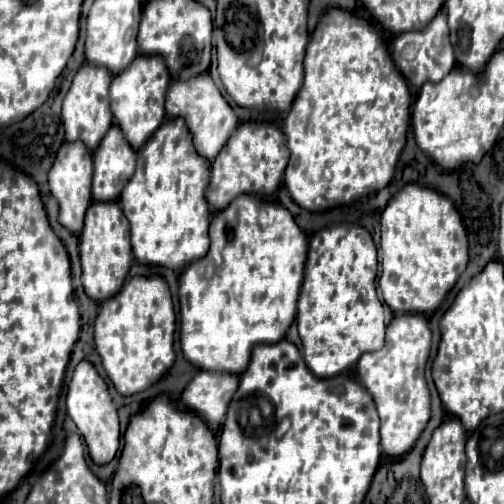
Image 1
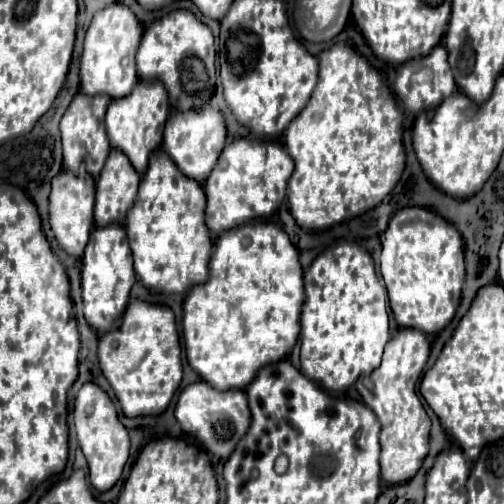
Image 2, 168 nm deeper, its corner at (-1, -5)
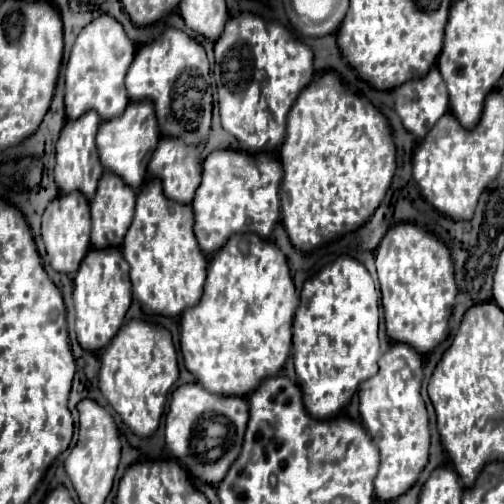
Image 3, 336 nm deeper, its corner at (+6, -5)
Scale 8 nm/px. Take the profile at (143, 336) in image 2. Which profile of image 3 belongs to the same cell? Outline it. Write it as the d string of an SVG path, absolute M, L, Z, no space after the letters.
M131 320L117 332L113 342L105 350L101 350L99 360L99 390L107 398L109 406L121 416L123 424L135 436L151 436L159 426L167 394L179 378L177 354L169 330L139 320Z

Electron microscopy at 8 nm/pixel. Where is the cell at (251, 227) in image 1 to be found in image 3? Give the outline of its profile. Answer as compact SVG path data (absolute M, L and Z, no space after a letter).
M233 234L211 258L201 302L181 316L181 352L185 368L211 394L249 396L265 378L277 376L283 370L291 350L291 322L297 304L299 296L283 252L271 240L263 240L257 234Z

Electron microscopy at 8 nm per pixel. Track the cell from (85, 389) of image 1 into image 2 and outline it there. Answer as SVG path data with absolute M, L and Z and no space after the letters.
M94 382L82 384L82 388L76 394L74 402L74 426L78 434L78 442L82 446L82 452L88 460L90 470L90 482L96 490L108 490L116 484L116 480L122 476L124 464L128 460L130 440L128 430L118 420L118 412L114 402L108 398L108 394Z

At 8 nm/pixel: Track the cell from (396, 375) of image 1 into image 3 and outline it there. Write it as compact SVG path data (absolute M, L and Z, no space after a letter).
M393 342L391 348L379 358L379 372L361 384L359 390L361 424L381 452L381 464L375 476L375 496L379 502L393 502L395 498L403 496L417 482L421 470L429 460L429 418L427 418L425 402L421 398L421 380L423 380L421 356L411 346Z

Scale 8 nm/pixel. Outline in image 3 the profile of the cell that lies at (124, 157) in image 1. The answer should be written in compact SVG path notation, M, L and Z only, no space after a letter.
M105 172L99 180L97 194L91 202L91 246L97 250L103 248L121 248L123 238L133 220L135 208L135 190L129 190L121 178Z

